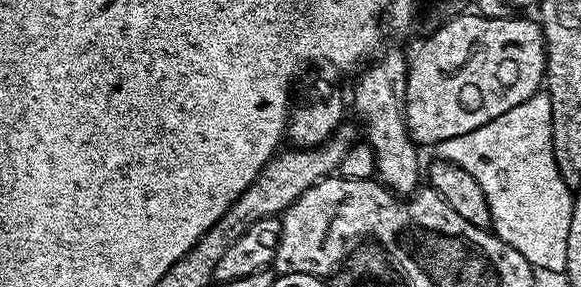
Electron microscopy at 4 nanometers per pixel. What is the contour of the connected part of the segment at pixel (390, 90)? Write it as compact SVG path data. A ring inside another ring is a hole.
M387 49L360 70L361 78L353 89L351 109L365 120L363 137L374 151L374 157L377 159L376 176L381 184L398 195L412 195L423 181L423 161L421 165L420 159L417 158L418 146L405 126L405 92L409 67L407 57L399 50Z

